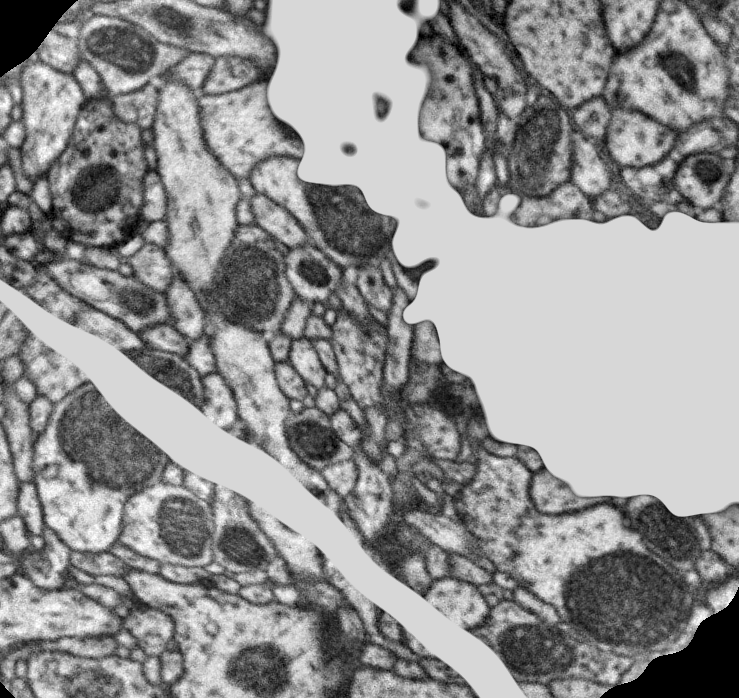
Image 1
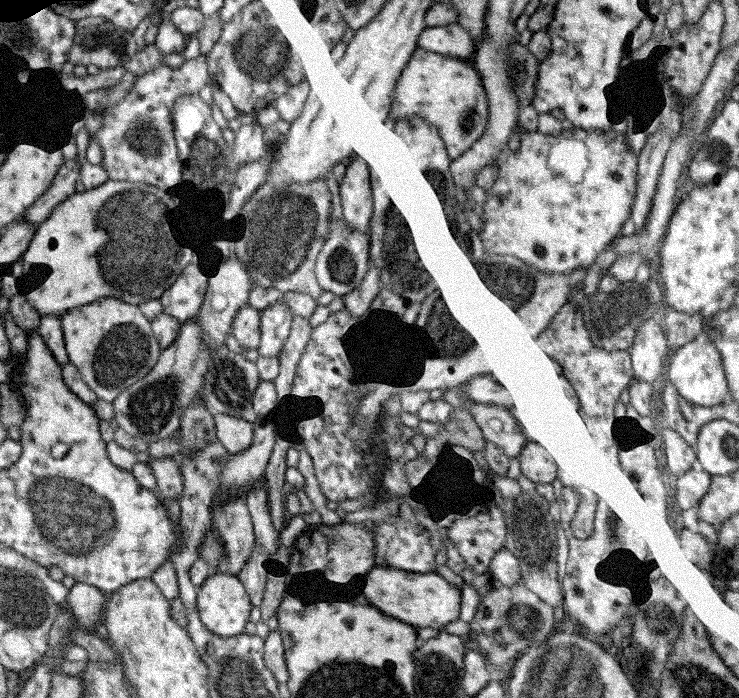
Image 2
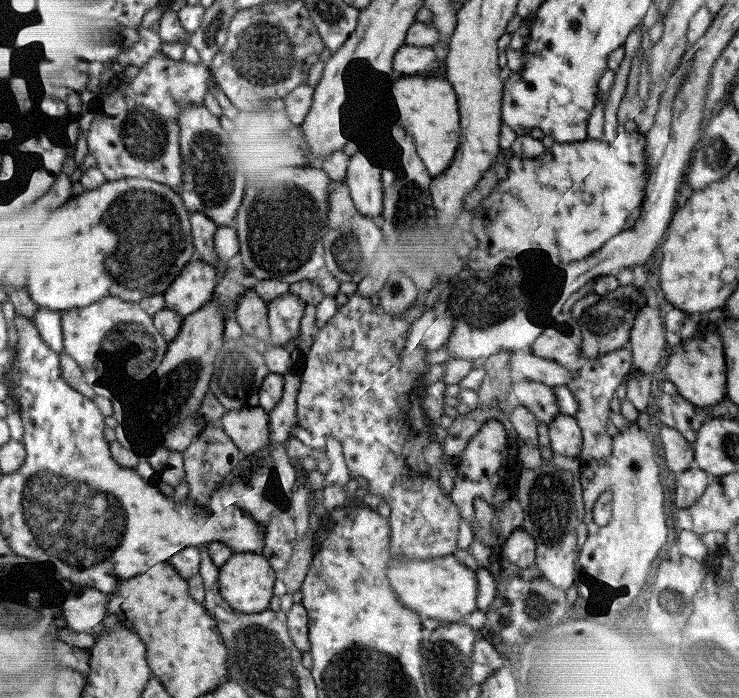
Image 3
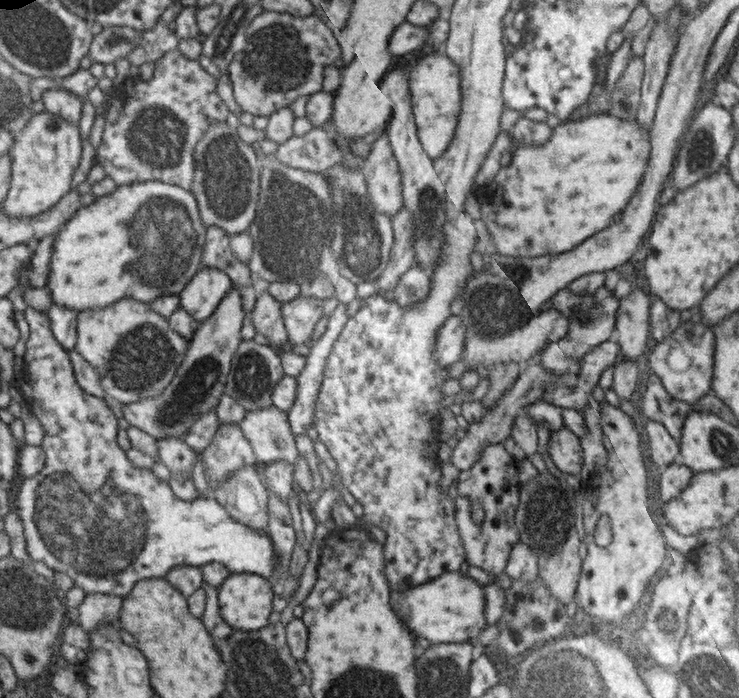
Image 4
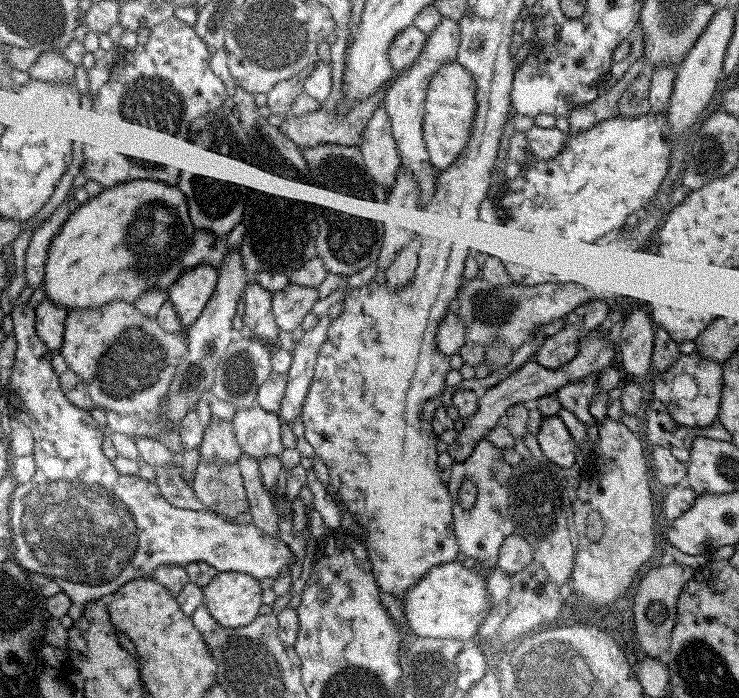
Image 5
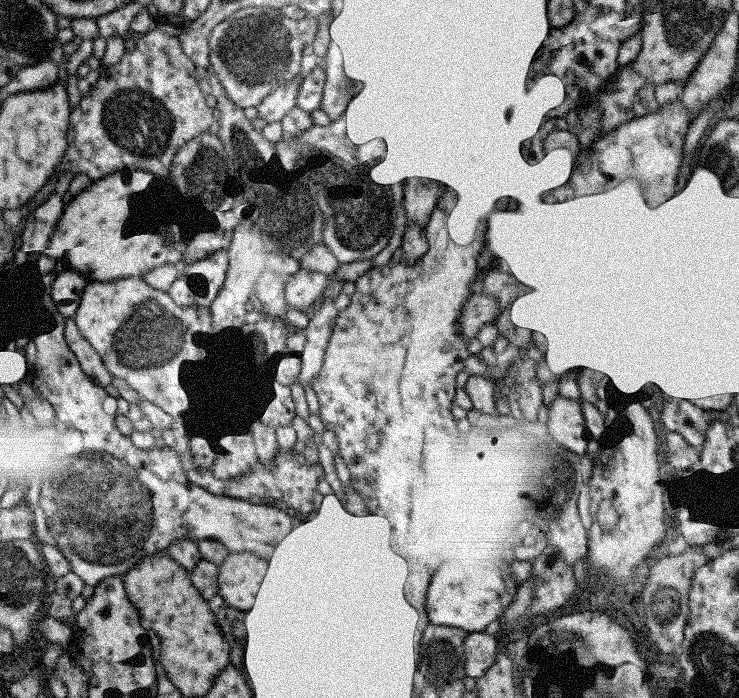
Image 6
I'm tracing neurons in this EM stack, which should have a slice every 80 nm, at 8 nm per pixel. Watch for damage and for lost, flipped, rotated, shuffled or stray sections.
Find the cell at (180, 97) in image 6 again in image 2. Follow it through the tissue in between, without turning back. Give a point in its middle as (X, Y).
(137, 144)

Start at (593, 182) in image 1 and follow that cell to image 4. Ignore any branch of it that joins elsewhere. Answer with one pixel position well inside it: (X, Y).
(632, 322)

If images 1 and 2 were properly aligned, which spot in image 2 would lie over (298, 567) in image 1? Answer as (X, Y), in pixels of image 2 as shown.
(171, 467)

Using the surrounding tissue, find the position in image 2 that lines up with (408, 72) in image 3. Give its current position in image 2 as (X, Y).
(432, 53)

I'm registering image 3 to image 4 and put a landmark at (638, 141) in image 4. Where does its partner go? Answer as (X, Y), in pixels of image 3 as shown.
(653, 147)

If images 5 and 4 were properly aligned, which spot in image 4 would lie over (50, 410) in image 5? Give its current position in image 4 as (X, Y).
(63, 400)

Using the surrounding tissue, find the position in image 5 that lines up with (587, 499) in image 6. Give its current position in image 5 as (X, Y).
(574, 510)

